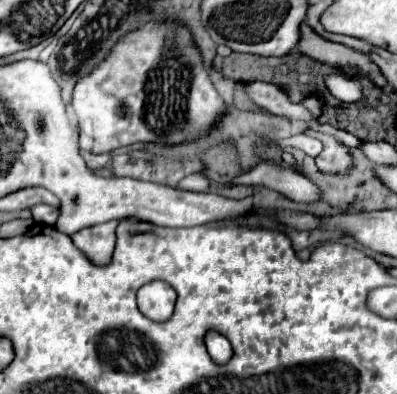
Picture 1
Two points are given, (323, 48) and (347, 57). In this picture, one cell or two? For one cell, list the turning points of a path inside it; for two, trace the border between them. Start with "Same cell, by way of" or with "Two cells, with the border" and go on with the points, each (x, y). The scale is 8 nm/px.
Same cell, by way of (335, 54)

